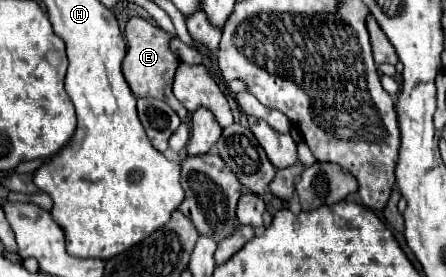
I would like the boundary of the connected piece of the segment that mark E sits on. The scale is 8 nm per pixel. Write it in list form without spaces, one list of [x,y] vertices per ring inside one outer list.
[[[132,17],[128,21],[124,37],[126,37],[128,51],[126,51],[126,57],[122,61],[122,73],[124,73],[132,93],[136,97],[164,99],[178,113],[180,119],[186,119],[186,115],[188,115],[186,107],[172,95],[172,79],[174,79],[174,73],[180,65],[180,59],[170,49],[172,37],[166,31],[162,31],[158,25],[154,25],[152,21],[146,21],[140,17]]]

